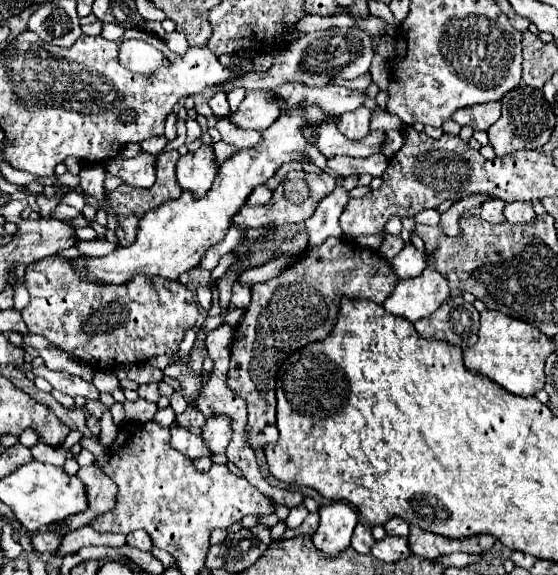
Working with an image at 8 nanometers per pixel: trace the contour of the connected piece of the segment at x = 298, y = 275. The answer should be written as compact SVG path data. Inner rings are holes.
M328 238L318 246L308 246L292 266L280 272L280 276L254 284L250 306L234 330L228 370L228 386L248 404L248 438L254 450L278 438L274 398L276 370L288 358L288 352L328 336L342 294L382 304L392 294L396 282L398 276L394 268L378 252L342 238Z

